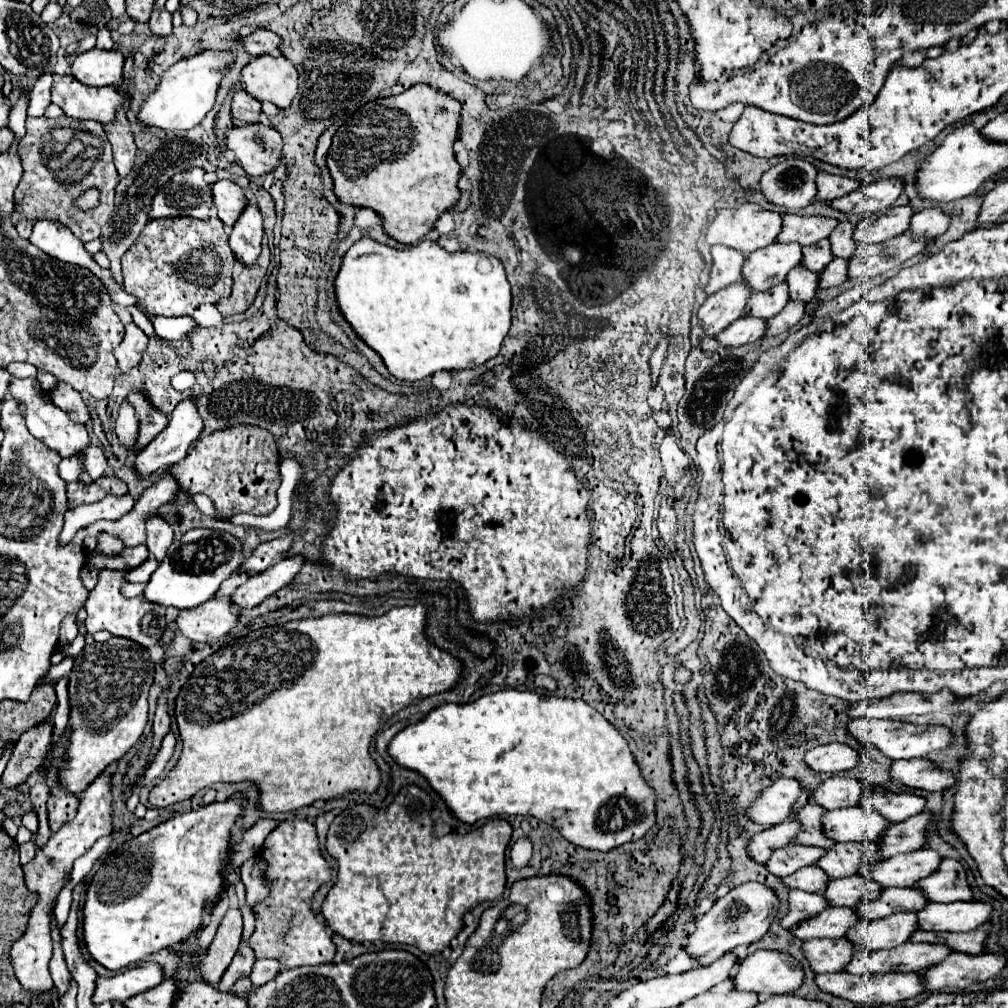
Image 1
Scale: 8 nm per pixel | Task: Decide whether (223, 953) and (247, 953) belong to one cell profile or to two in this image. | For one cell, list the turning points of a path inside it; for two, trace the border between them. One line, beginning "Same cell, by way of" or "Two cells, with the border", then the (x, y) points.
Two cells, with the border (214, 986), (221, 979), (221, 976), (223, 976), (223, 972), (225, 972), (227, 966), (231, 964), (233, 958), (237, 955), (240, 943), (243, 941)

